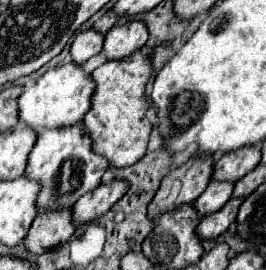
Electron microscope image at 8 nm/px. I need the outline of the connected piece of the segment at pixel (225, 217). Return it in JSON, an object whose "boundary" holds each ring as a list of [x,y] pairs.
{"boundary":[[[237,197],[237,201],[229,199],[217,213],[211,213],[209,217],[203,217],[199,227],[197,227],[199,237],[201,239],[217,239],[221,233],[225,233],[229,229],[229,225],[235,223],[241,203],[243,203],[243,197]]]}

